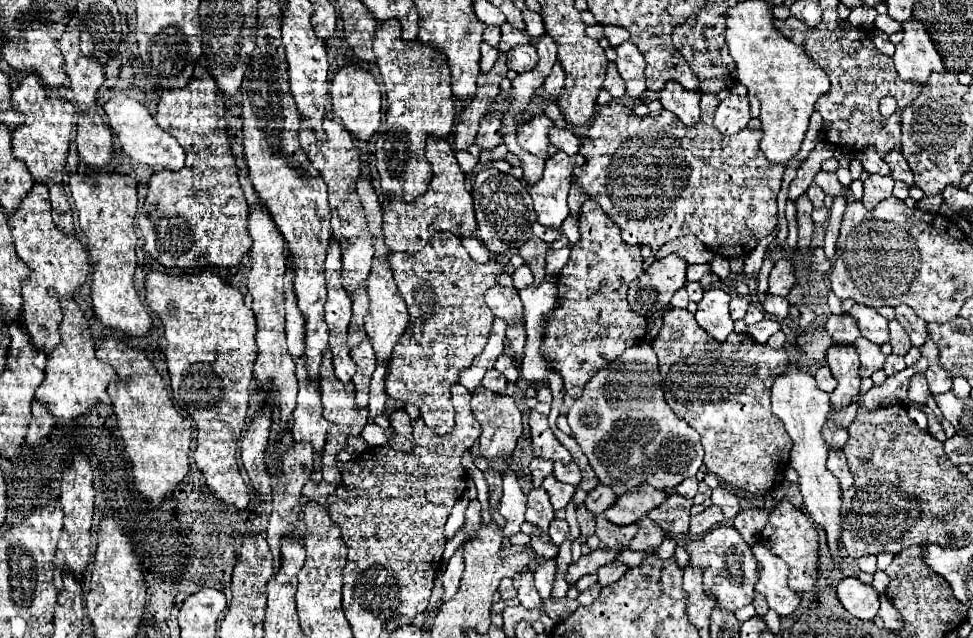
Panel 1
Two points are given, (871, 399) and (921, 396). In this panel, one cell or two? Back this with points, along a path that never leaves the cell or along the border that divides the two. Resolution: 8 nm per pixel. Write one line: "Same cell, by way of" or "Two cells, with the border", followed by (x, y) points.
Two cells, with the border (910, 400), (908, 396), (909, 379), (913, 375), (916, 375), (917, 373), (924, 373)

